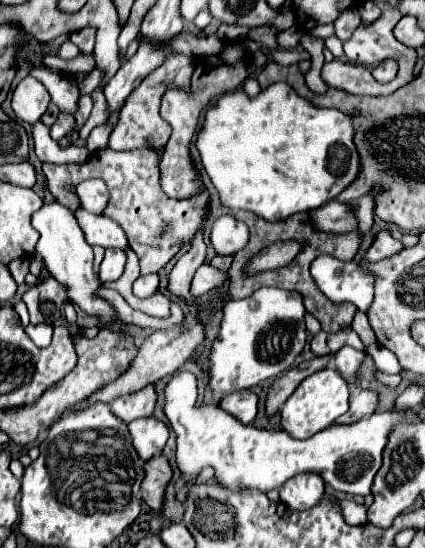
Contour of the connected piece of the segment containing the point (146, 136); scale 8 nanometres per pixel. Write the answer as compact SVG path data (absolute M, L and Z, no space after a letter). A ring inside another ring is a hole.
M171 51L171 55L167 55L165 63L159 65L155 71L151 71L141 85L127 97L125 105L119 111L119 121L115 125L115 129L109 135L109 147L113 150L133 150L136 148L146 147L153 151L161 151L161 147L167 143L169 135L171 135L171 127L159 117L159 101L163 91L167 91L167 87L183 87L189 89L189 79L191 79L191 71L193 71L193 59Z

